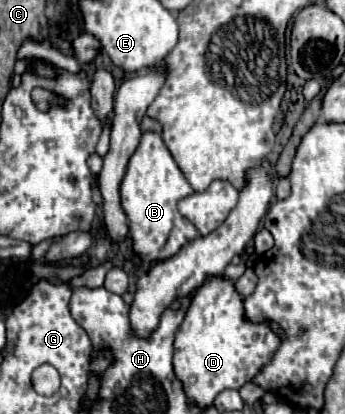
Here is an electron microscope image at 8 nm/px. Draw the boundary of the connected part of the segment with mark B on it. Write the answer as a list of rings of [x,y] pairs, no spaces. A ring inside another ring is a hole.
[[[143,131],[139,147],[131,155],[127,163],[125,177],[119,187],[121,193],[121,207],[129,219],[129,235],[133,239],[133,249],[143,261],[161,261],[173,257],[183,243],[187,243],[191,235],[189,221],[179,215],[177,201],[191,195],[193,189],[183,177],[181,169],[173,161],[169,149],[165,147],[161,133],[155,131]],[[175,231],[179,231],[179,243],[167,241],[169,237],[175,237]]]

